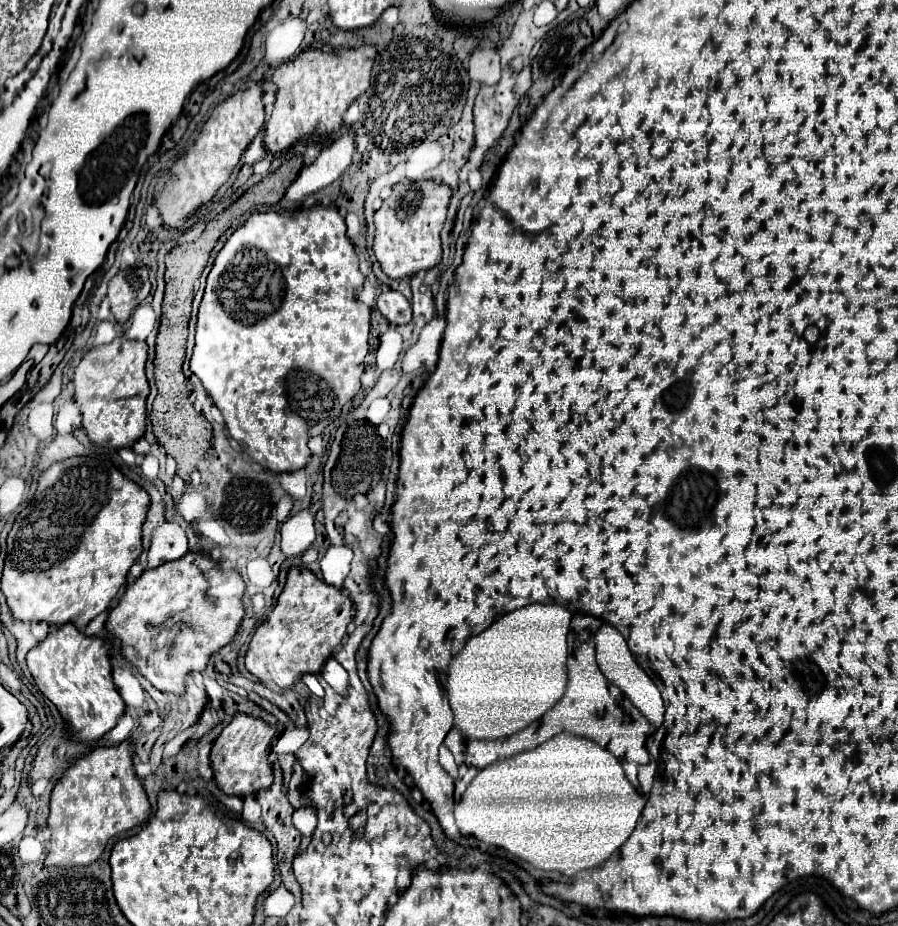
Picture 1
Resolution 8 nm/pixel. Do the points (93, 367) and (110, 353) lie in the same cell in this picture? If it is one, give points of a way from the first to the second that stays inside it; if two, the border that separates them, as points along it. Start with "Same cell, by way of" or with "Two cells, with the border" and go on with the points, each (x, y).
Same cell, by way of (101, 359)

